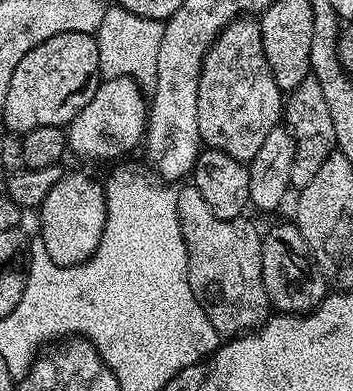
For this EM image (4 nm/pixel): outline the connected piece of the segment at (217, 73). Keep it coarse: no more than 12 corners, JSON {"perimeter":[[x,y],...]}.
{"perimeter":[[259,23],[216,37],[198,132],[242,163],[282,122]]}

